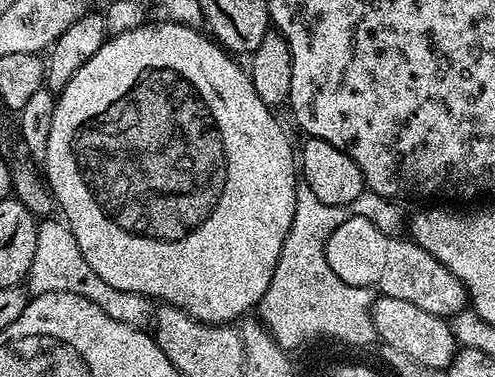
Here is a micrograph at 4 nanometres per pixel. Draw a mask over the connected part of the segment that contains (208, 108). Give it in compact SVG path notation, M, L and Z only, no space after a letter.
M168 19L161 23L147 22L136 30L110 36L100 50L96 50L96 54L92 54L76 74L72 74L68 86L57 93L44 175L57 207L63 212L65 223L70 225L76 238L76 246L80 246L80 254L84 254L88 266L92 266L108 286L116 286L116 290L125 292L138 292L151 301L182 308L202 324L230 324L249 308L250 311L257 309L276 270L296 206L296 188L300 181L296 171L296 148L290 145L281 122L270 113L273 112L271 105L265 104L260 94L256 94L249 71L243 65L241 68L231 53L197 27L175 24Z

